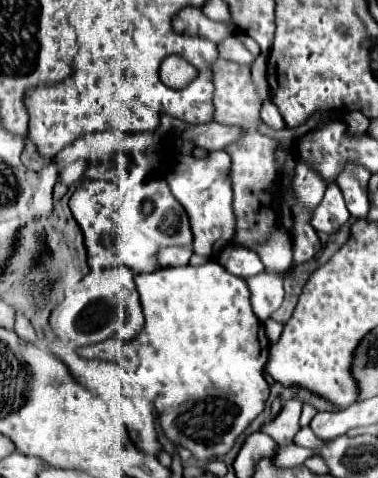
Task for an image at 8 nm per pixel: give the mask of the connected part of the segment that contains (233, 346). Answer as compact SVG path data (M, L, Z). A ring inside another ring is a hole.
M207 261L205 265L197 265L197 267L193 267L193 265L183 265L183 267L165 267L165 269L157 269L157 271L147 273L147 275L141 273L141 275L135 277L135 283L137 283L137 291L139 291L139 295L141 295L141 305L143 305L143 313L145 313L145 327L143 327L143 331L139 333L139 337L137 337L135 341L127 341L127 343L115 339L115 341L119 343L117 349L115 349L115 353L113 353L113 349L111 349L111 341L103 341L103 343L99 343L99 345L89 345L89 347L79 347L77 353L79 353L81 357L85 357L85 359L113 361L113 363L121 365L121 367L129 373L129 377L131 377L133 381L137 381L137 383L141 385L143 391L140 391L140 395L132 395L132 401L119 403L117 416L119 417L120 426L125 425L127 431L129 431L129 427L127 427L127 423L125 423L125 409L127 409L127 405L133 407L133 405L137 403L137 399L147 397L147 399L151 399L151 403L155 405L155 409L157 409L157 413L159 413L159 421L161 421L161 427L163 427L165 435L167 435L169 439L173 439L173 443L175 443L177 447L183 445L183 447L191 449L191 453L193 453L197 459L201 459L201 461L209 461L211 457L217 457L217 455L227 453L227 451L233 447L237 435L241 435L243 429L263 411L265 401L267 401L267 397L269 397L269 385L267 385L267 381L265 381L265 377L263 377L263 369L265 369L267 355L269 355L269 341L267 341L267 337L265 337L263 323L255 317L255 313L253 313L253 309L251 309L251 291L249 291L249 287L247 287L247 281L241 279L241 277L235 277L235 275L227 273L227 269L225 269L223 265L219 265L217 261Z

